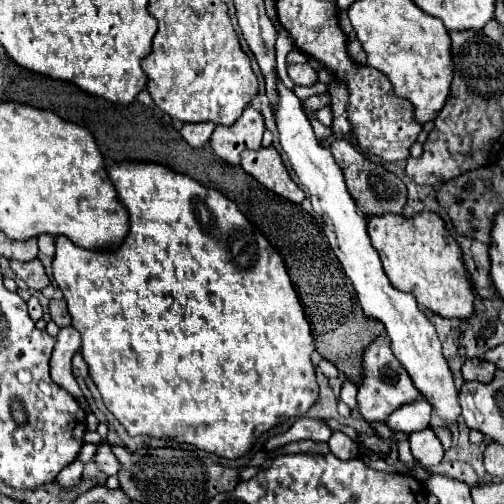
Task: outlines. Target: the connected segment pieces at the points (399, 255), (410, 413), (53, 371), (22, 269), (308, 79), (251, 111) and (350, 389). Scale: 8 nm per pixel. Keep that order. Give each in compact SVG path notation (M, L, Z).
M418 213L414 219L402 215L380 215L368 219L368 235L378 251L390 283L408 291L432 313L448 319L470 319L474 315L474 287L468 279L462 251L436 213Z
M420 399L416 403L406 403L404 407L398 407L388 418L386 425L393 431L412 433L422 431L430 423L430 411L432 407Z
M64 327L64 329L60 329L56 339L58 341L54 345L52 361L50 361L50 377L62 389L66 389L76 399L80 399L83 393L76 383L76 377L72 371L72 358L74 353L80 349L80 333L74 327Z
M40 259L34 261L10 261L10 269L16 273L16 277L20 277L22 281L26 281L26 285L30 289L44 289L46 285L50 285L50 279L44 273L44 265L40 263Z
M308 63L288 65L288 77L294 81L294 85L314 85L318 81L314 67L310 67Z
M246 107L240 119L232 125L218 125L210 137L212 149L228 163L240 165L240 153L244 149L260 149L264 133L264 119L254 107Z
M344 381L344 385L342 385L342 399L348 403L348 405L352 405L354 407L354 403L356 403L356 391L358 391L358 387L352 383L352 381Z

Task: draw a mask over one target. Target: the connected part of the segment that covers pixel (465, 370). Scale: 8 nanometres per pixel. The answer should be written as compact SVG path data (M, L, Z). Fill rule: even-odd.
M466 359L462 365L462 377L466 381L480 381L480 383L490 383L494 377L496 367L488 363L486 359Z

